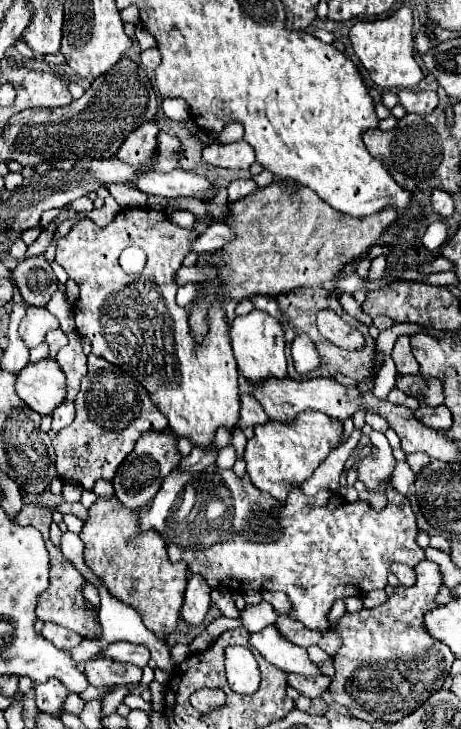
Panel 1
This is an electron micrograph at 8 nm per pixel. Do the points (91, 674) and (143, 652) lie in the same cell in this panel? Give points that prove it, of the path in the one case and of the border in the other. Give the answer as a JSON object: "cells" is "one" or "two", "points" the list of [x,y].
{"cells":"two","points":[[97,657],[107,658],[108,660],[138,666],[138,668],[142,669]]}

